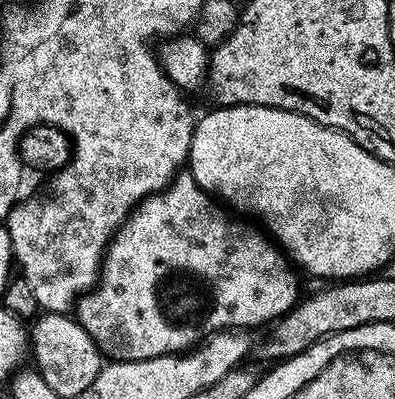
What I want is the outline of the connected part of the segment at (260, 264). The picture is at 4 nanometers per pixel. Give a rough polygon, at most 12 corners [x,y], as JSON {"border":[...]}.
{"border":[[189,172],[73,314],[113,362],[274,323],[300,275]]}

